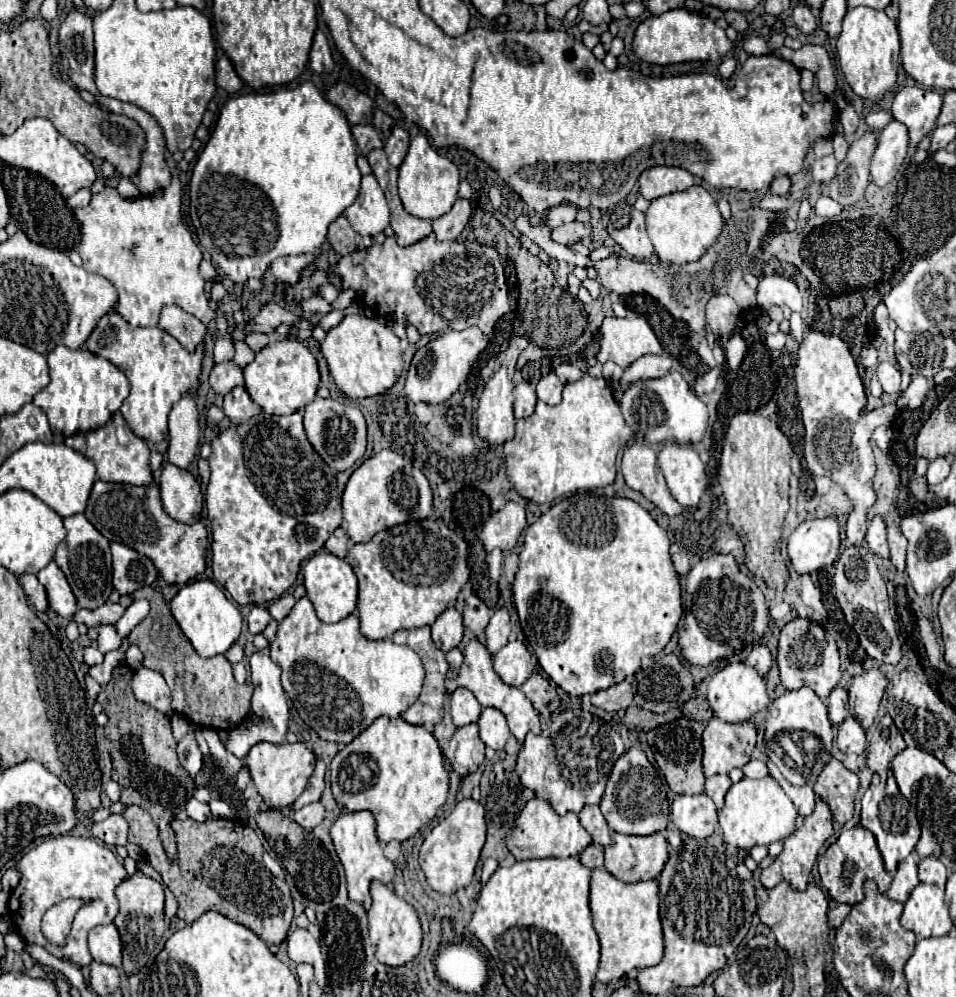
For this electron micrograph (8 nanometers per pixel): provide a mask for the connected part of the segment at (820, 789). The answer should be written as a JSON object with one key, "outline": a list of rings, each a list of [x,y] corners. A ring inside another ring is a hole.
{"outline":[[[831,759],[815,781],[815,793],[831,807],[837,823],[847,823],[853,817],[853,803],[859,789],[859,777],[841,761]]]}

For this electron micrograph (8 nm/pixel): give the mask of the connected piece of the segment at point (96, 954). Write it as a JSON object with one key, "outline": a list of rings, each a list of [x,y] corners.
{"outline":[[[97,925],[89,933],[89,951],[93,961],[119,967],[123,961],[123,947],[117,927],[111,925]]]}

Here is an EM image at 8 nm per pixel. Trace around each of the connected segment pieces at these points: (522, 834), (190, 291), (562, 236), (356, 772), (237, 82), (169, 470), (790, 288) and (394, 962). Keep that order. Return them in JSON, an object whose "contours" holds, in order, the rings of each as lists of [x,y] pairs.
{"contours":[[[[531,799],[515,821],[511,835],[507,837],[507,847],[515,859],[545,859],[545,857],[575,857],[585,847],[591,845],[591,835],[581,827],[575,813],[557,815],[551,805],[543,799]]],[[[173,175],[171,185],[165,187],[163,197],[137,197],[137,199],[123,199],[119,197],[117,189],[105,187],[101,193],[93,195],[91,203],[83,209],[75,209],[75,217],[81,223],[81,243],[77,245],[77,251],[83,259],[83,269],[97,273],[111,281],[111,285],[117,289],[119,299],[115,305],[115,311],[133,327],[149,327],[157,325],[159,313],[165,305],[173,303],[185,309],[187,313],[195,315],[203,323],[209,323],[215,319],[215,311],[209,307],[209,301],[203,291],[203,277],[199,275],[199,263],[203,259],[203,253],[199,245],[195,243],[189,229],[183,225],[181,215],[181,181],[179,175]]],[[[571,221],[571,223],[563,223],[559,227],[555,227],[551,231],[551,239],[561,243],[561,245],[573,245],[577,241],[581,241],[583,237],[589,237],[591,229],[579,221]]],[[[401,717],[375,719],[359,737],[345,745],[331,761],[331,789],[333,797],[345,811],[369,809],[377,821],[377,837],[381,845],[391,839],[405,841],[413,837],[427,821],[431,821],[439,807],[447,801],[449,773],[443,765],[443,753],[437,739],[423,725],[411,725]]],[[[221,57],[217,61],[217,67],[215,67],[215,83],[219,87],[223,87],[225,91],[229,91],[229,93],[237,93],[243,87],[241,77],[235,73],[235,67],[231,65],[231,61],[227,57]]],[[[165,463],[159,487],[161,487],[163,509],[175,521],[193,523],[201,517],[203,495],[197,477],[191,471]]],[[[781,275],[759,277],[757,303],[763,309],[769,309],[771,305],[787,305],[789,309],[799,311],[801,309],[801,293],[799,293],[795,281],[785,279]]],[[[381,881],[371,883],[371,907],[367,915],[369,915],[369,937],[375,947],[375,955],[381,963],[391,967],[405,965],[421,951],[423,931],[417,911],[411,903],[401,899],[391,885],[383,885]]]]}

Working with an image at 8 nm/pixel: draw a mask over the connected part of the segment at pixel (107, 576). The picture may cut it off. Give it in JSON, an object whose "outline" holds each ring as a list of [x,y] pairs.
{"outline":[[[83,513],[71,515],[65,519],[65,529],[67,537],[61,541],[55,553],[55,563],[61,567],[65,573],[79,607],[83,609],[95,609],[103,605],[113,591],[111,583],[111,551],[109,551],[109,541],[87,521]]]}

